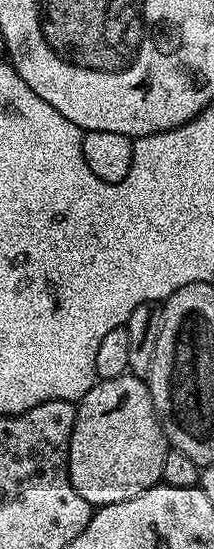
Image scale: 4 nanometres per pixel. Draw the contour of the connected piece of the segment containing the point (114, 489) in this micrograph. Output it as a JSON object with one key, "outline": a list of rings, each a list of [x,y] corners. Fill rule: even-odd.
{"outline":[[[127,373],[111,379],[98,379],[76,406],[78,412],[70,438],[68,473],[72,489],[76,489],[76,493],[80,493],[80,497],[84,497],[91,508],[128,501],[128,497],[136,497],[144,493],[144,489],[152,489],[162,482],[168,444],[145,378]]]}

